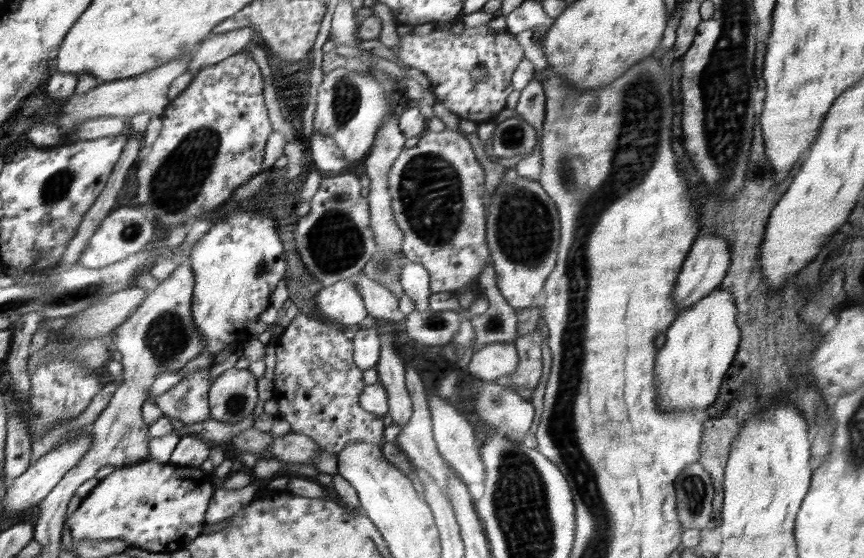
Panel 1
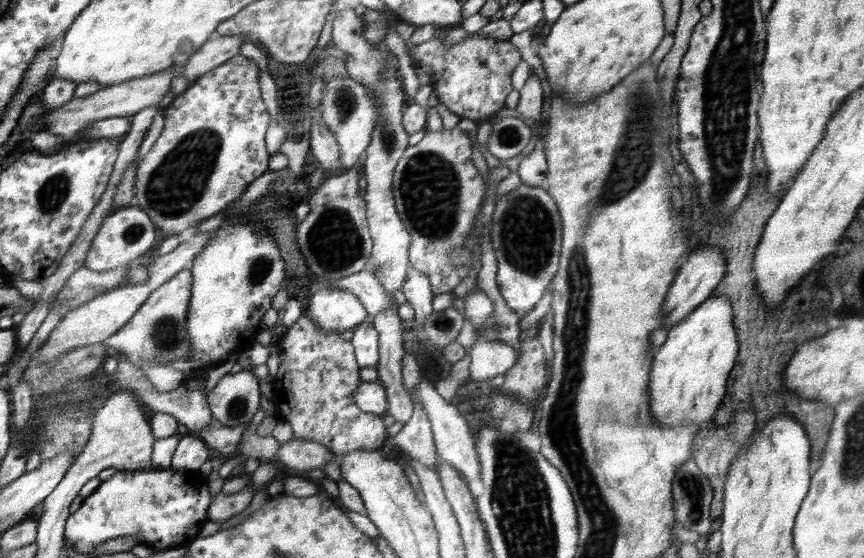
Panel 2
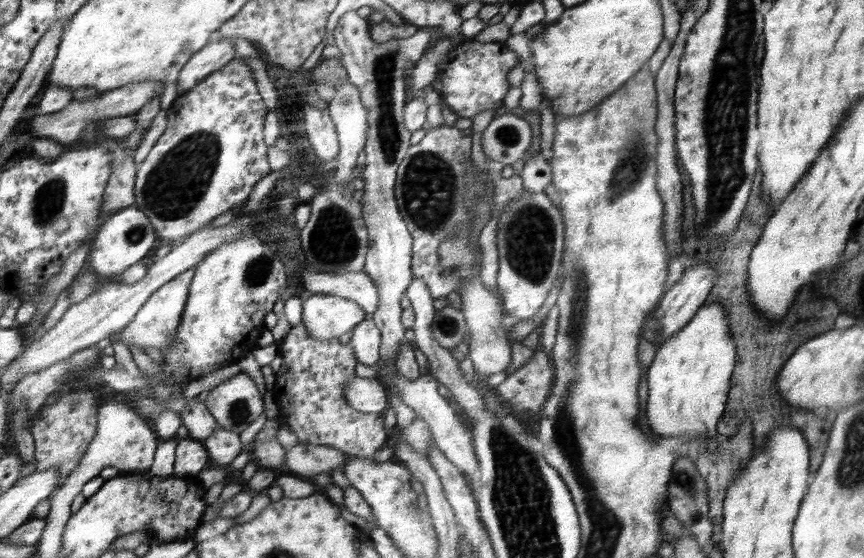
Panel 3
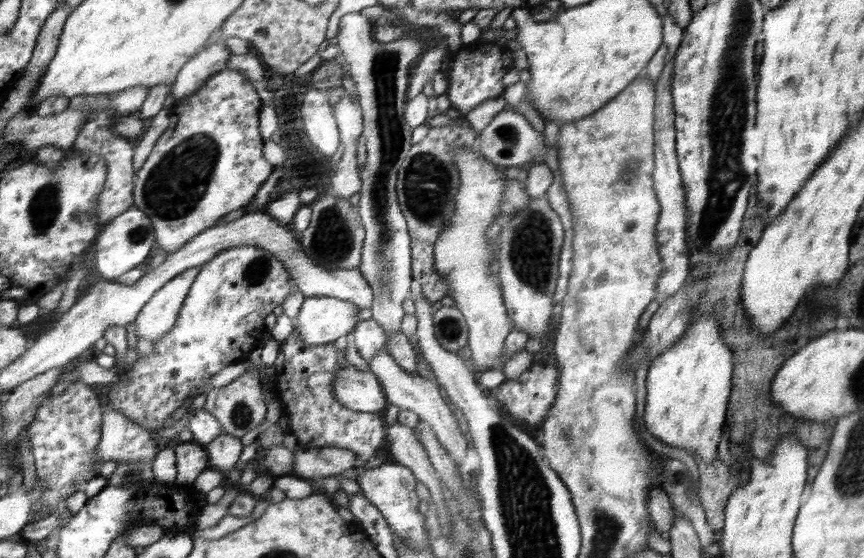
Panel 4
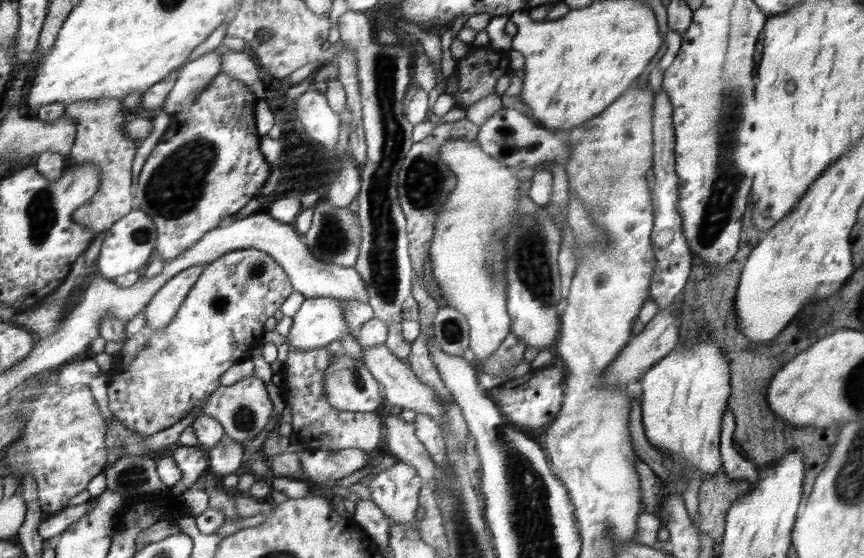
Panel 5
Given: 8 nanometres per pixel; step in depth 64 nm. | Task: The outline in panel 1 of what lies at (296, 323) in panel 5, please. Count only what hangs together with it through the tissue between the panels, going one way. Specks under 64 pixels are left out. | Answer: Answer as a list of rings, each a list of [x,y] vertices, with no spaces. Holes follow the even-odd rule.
[[[352,279],[341,280],[330,286],[323,287],[316,295],[316,304],[320,315],[327,318],[326,322],[331,321],[345,327],[350,324],[370,321],[370,315],[367,313],[364,301],[362,301],[362,295],[356,289],[356,283]]]

